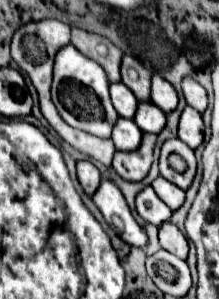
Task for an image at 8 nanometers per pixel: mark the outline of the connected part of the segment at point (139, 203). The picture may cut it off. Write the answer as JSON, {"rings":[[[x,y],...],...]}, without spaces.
{"rings":[[[148,186],[144,188],[138,196],[136,196],[136,208],[138,208],[138,214],[150,222],[150,224],[164,224],[170,216],[172,216],[172,210],[156,196],[156,192]]]}

